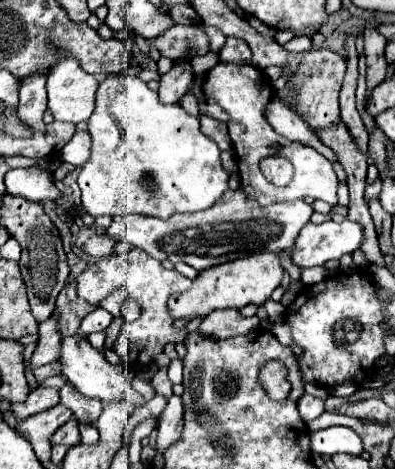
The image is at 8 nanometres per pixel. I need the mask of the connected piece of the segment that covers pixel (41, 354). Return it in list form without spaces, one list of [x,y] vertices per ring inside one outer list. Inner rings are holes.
[[[51,316],[49,320],[39,324],[39,336],[41,336],[39,344],[37,344],[37,348],[35,348],[35,352],[31,354],[31,360],[29,360],[31,370],[35,370],[43,364],[55,362],[57,356],[59,356],[61,336],[57,332],[57,316]]]

